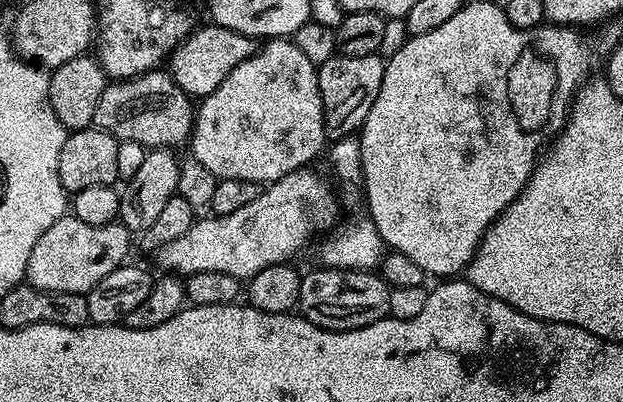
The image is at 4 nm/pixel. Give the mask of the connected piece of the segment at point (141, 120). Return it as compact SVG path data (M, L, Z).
M164 70L141 72L128 80L112 80L105 83L102 98L94 110L93 125L109 132L115 140L138 142L145 150L154 148L179 149L179 144L187 145L192 138L194 100L187 96L174 82L174 78Z

